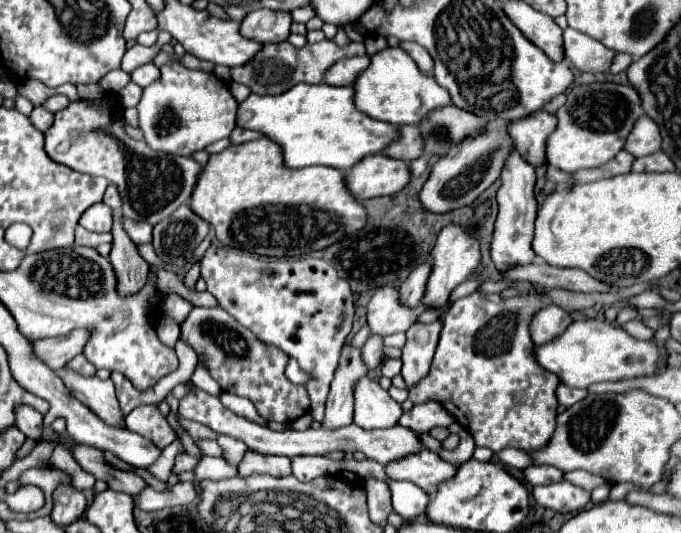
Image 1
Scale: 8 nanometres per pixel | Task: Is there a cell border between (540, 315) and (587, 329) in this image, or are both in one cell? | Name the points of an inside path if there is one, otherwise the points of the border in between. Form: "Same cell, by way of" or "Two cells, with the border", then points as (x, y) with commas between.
Two cells, with the border (535, 345), (546, 344), (547, 342), (553, 340), (553, 338), (559, 336), (559, 334), (562, 334), (571, 325), (571, 322), (574, 322), (574, 318)

